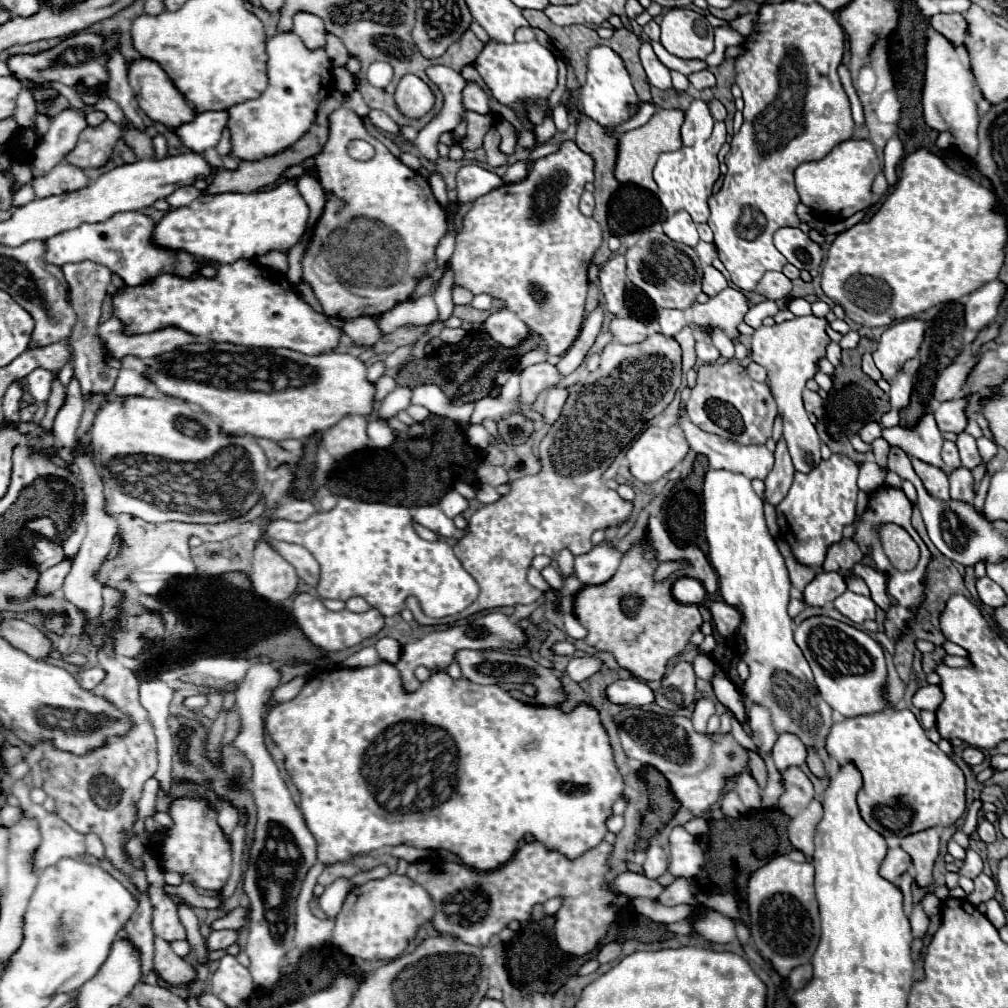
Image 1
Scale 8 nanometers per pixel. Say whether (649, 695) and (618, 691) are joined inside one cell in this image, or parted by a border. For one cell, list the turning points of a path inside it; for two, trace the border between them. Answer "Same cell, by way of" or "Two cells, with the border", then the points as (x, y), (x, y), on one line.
Same cell, by way of (634, 694)

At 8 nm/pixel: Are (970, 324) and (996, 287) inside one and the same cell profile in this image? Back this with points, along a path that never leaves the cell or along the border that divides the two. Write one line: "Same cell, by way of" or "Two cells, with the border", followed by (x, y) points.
Same cell, by way of (969, 306)

